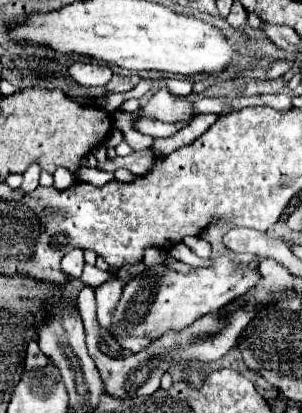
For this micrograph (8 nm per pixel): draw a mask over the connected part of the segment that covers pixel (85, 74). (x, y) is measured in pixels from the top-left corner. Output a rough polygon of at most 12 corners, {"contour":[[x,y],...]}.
{"contour":[[76,62],[70,76],[82,86],[104,86],[112,70]]}

